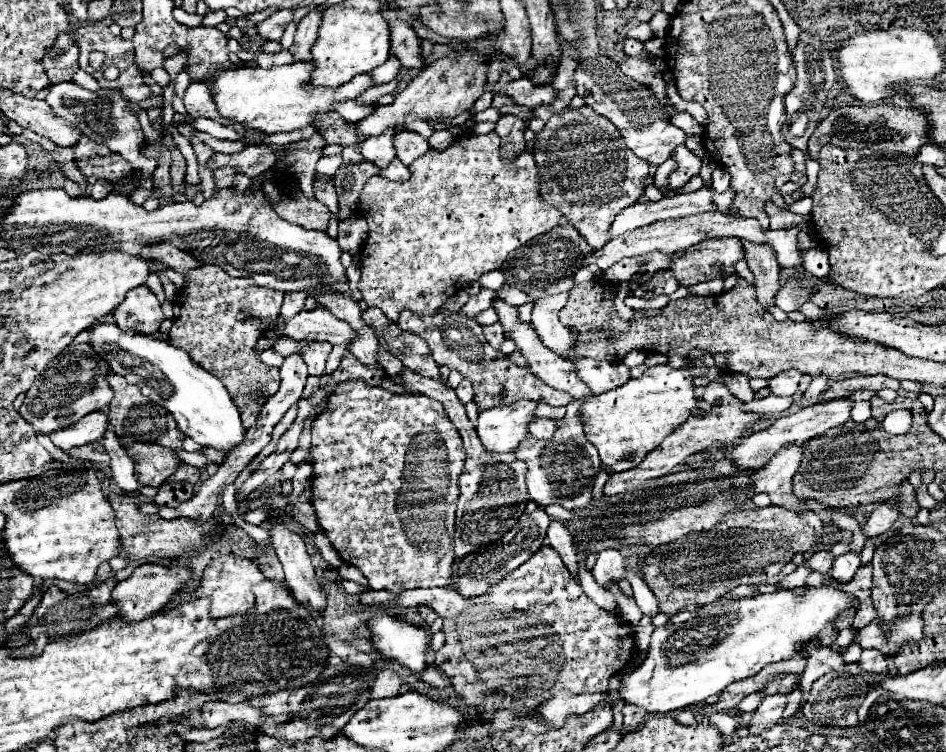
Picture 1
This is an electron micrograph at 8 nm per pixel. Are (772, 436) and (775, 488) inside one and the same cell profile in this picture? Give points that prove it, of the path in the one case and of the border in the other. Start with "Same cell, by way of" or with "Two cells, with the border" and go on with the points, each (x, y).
Two cells, with the border (752, 473), (766, 466), (782, 448), (805, 445)

